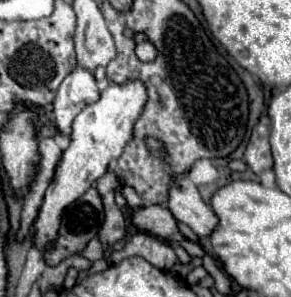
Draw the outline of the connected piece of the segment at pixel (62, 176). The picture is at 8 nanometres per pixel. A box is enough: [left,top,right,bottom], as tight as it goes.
[33,79,147,249]

